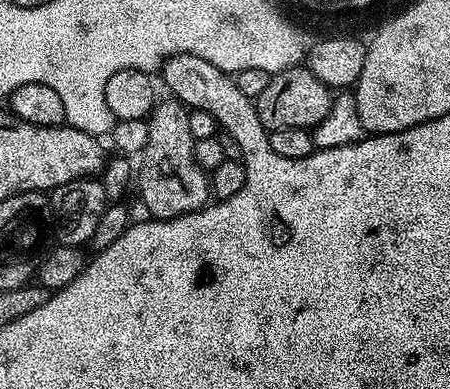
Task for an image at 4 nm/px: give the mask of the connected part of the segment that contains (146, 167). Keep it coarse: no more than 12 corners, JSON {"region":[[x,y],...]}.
{"region":[[172,96],[147,119],[139,201],[153,218],[204,210],[189,110]]}

